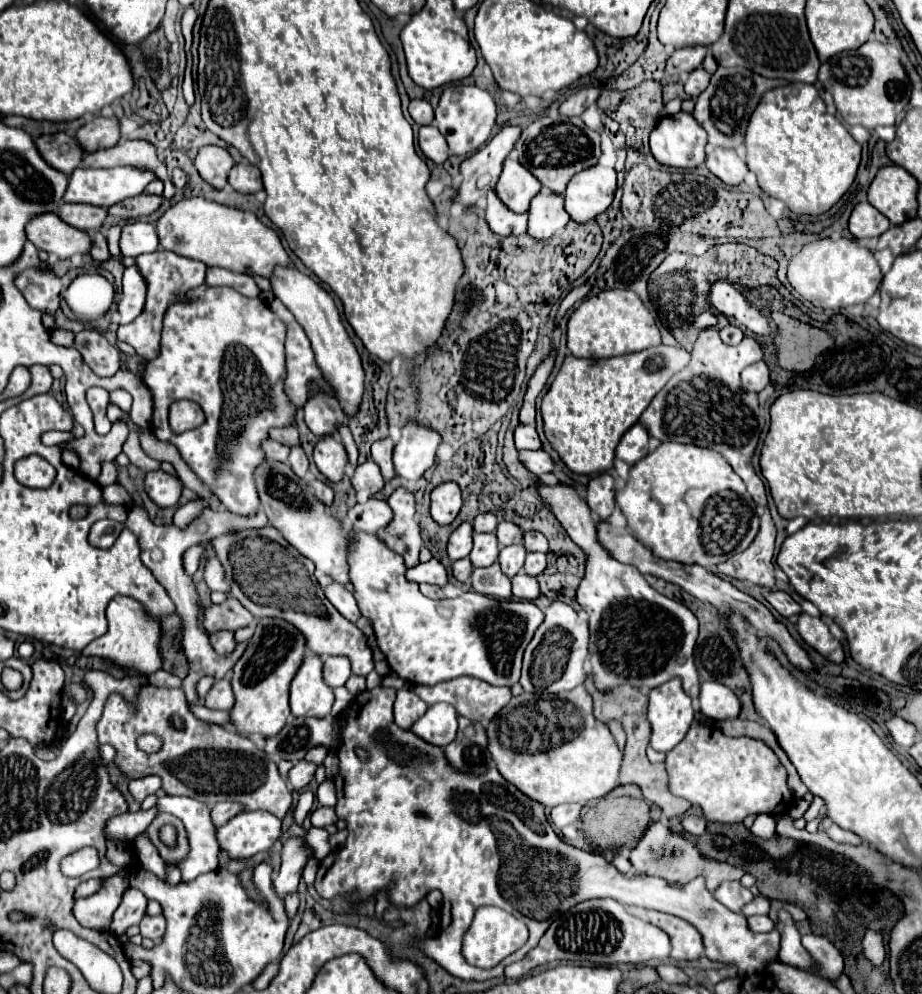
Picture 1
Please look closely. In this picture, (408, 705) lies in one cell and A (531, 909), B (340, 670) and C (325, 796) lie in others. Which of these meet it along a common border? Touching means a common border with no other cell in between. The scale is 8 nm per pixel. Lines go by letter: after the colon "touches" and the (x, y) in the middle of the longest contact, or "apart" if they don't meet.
A: touches (393, 714)
B: apart
C: apart

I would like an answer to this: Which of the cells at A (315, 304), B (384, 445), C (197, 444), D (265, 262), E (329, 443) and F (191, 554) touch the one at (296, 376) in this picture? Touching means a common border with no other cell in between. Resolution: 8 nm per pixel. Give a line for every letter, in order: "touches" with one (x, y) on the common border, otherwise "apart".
A: touches (309, 343)
B: apart
C: touches (285, 356)
D: apart
E: apart
F: apart

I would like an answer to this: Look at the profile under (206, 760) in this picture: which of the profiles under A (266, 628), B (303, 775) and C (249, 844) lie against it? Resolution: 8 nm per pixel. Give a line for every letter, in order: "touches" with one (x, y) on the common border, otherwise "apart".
A: touches (241, 734)
B: touches (287, 784)
C: touches (264, 810)

